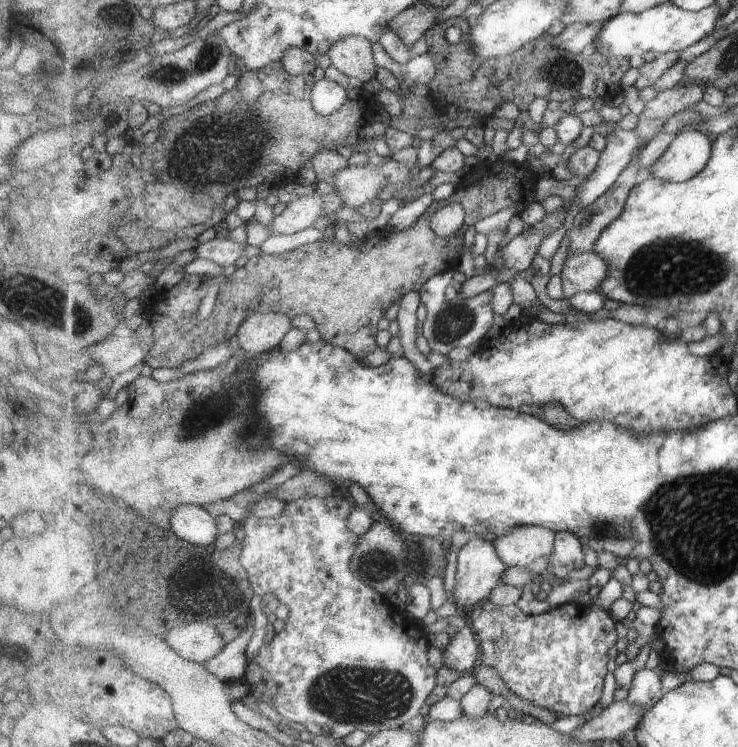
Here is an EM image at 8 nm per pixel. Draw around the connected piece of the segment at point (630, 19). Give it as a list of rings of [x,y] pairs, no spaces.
[[[669,1],[643,14],[622,12],[612,18],[603,26],[595,49],[610,59],[630,59],[636,55],[646,54],[646,52],[664,55],[668,52],[684,51],[717,30],[720,20],[722,20],[721,7],[717,4],[705,10],[693,12],[686,11]]]

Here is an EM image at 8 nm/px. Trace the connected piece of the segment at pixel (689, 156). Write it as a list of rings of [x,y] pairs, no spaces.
[[[696,130],[682,131],[655,166],[651,174],[658,179],[684,183],[695,178],[713,160],[715,142]]]

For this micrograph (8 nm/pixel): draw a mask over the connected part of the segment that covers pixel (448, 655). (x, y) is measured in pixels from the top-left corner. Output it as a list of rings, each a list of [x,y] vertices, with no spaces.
[[[466,626],[451,638],[449,645],[444,650],[444,658],[446,664],[461,675],[476,666],[480,653],[482,653],[480,638],[473,628]]]

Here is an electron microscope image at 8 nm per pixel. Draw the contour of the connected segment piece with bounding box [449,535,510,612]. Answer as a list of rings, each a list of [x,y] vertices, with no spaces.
[[[474,535],[469,543],[464,546],[458,556],[458,570],[456,574],[456,584],[450,600],[462,611],[472,610],[490,599],[494,590],[500,586],[502,574],[510,566],[500,558],[494,542]]]

